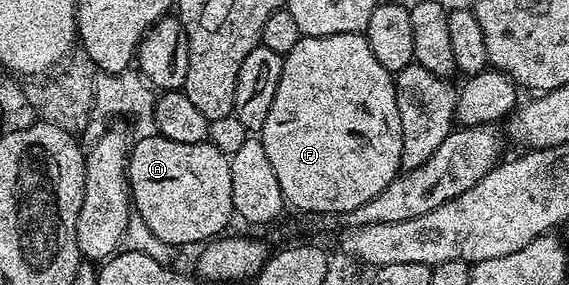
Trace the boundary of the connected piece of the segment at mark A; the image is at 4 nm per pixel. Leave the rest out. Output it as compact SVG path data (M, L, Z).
M158 132L149 138L137 137L128 152L128 188L134 209L142 214L150 231L160 240L179 248L195 247L221 237L227 231L224 229L228 221L234 218L230 196L230 158L218 152L218 148L209 141L178 144L178 140L163 138Z

